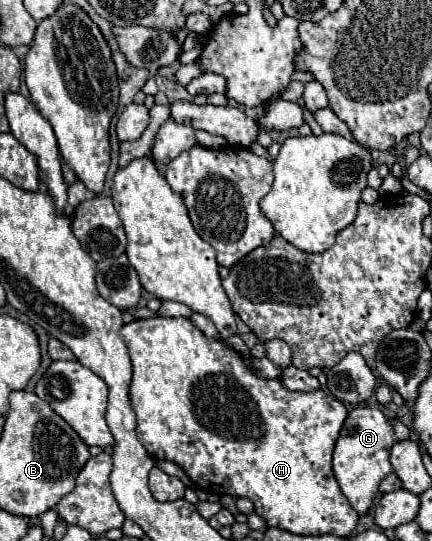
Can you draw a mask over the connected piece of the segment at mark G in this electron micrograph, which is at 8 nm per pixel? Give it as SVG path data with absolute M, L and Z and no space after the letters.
M361 406L349 412L339 438L335 442L333 450L333 474L347 496L349 504L359 516L365 516L373 504L375 494L379 492L379 482L391 474L391 462L389 452L393 444L397 442L395 432L389 424L389 420L383 416L381 410L373 410L369 406Z

